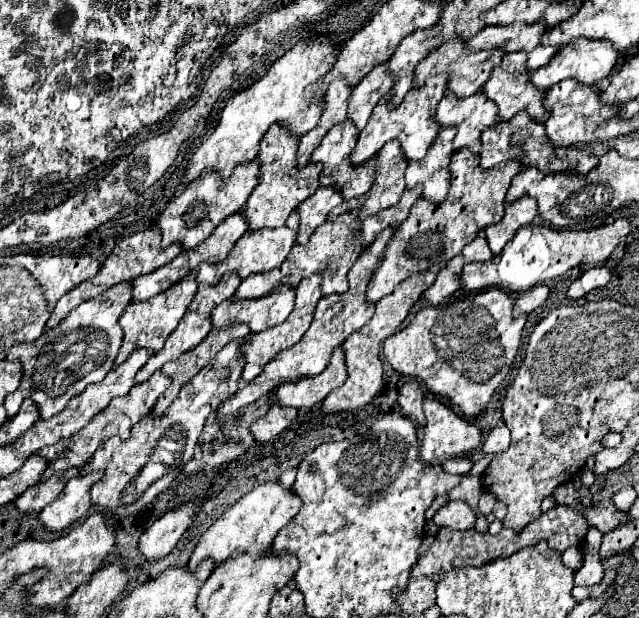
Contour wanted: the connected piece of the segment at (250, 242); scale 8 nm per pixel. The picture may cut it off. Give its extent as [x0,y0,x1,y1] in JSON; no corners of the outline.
[196,209,298,283]

